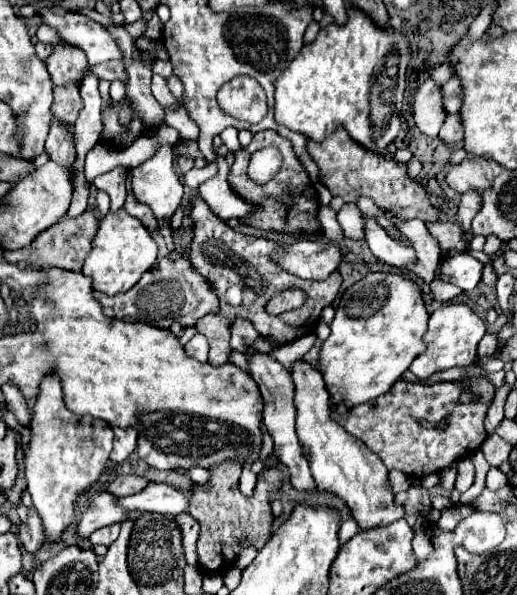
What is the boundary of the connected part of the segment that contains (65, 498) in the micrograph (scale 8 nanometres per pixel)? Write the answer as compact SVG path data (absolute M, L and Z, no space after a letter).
M47 373L41 379L39 395L31 415L31 439L27 443L23 463L27 477L27 491L33 497L33 507L43 521L45 541L57 541L75 519L75 505L83 491L87 491L105 471L113 429L107 421L89 415L73 415L61 399L61 379L57 373Z

